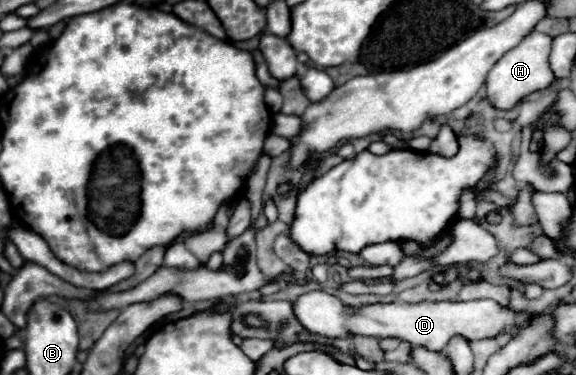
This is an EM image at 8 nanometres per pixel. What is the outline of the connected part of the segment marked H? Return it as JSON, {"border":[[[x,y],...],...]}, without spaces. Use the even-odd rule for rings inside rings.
{"border":[[[531,32],[527,34],[527,38],[523,38],[523,42],[519,46],[515,46],[513,50],[509,50],[487,74],[487,96],[489,102],[499,108],[499,110],[511,110],[515,104],[521,102],[523,96],[547,88],[553,80],[555,74],[549,66],[549,52],[551,52],[551,44],[553,38],[549,34],[543,32]]]}

